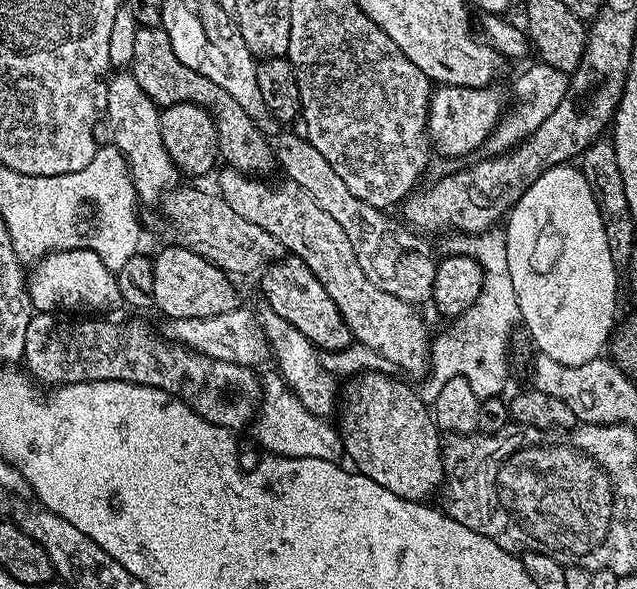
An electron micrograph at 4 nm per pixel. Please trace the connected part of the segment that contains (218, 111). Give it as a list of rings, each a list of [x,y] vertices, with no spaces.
[[[139,27],[134,30],[134,34],[133,59],[129,72],[137,79],[137,83],[141,83],[141,91],[145,91],[149,99],[153,99],[160,107],[176,105],[182,101],[203,106],[217,127],[220,158],[238,173],[267,175],[271,168],[276,168],[272,142],[263,138],[262,131],[255,126],[258,124],[241,107],[241,103],[237,103],[237,99],[229,95],[229,91],[217,87],[213,79],[205,79],[205,75],[193,71],[193,67],[185,67],[185,63],[181,63],[181,59],[173,55],[173,43],[162,27]]]

